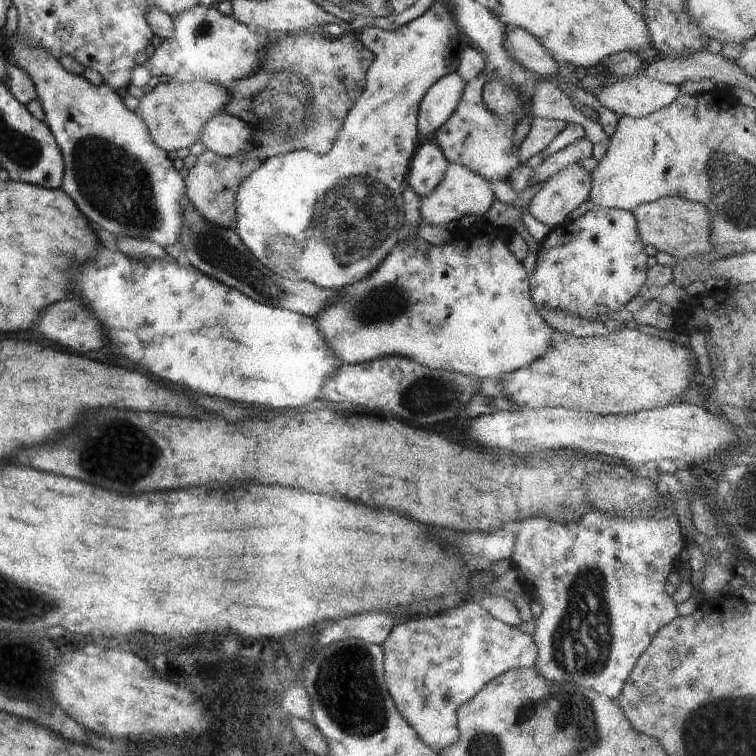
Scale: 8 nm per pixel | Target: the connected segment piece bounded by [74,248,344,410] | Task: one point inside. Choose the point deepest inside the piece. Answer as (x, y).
(185, 327)

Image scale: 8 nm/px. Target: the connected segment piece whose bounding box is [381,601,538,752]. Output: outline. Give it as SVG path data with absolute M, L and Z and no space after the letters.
M466 601L446 614L396 622L390 634L381 644L384 653L383 671L387 689L401 715L410 723L418 736L430 748L440 752L452 746L460 736L457 725L457 710L478 694L494 677L513 668L532 667L538 651L532 635L515 626L494 618L479 603Z

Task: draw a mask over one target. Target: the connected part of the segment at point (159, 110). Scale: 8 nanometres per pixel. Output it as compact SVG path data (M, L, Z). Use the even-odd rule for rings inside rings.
M172 80L167 83L156 83L151 92L140 98L135 113L146 123L146 128L156 146L166 152L177 151L198 142L206 122L224 112L225 106L230 101L231 92L217 82Z

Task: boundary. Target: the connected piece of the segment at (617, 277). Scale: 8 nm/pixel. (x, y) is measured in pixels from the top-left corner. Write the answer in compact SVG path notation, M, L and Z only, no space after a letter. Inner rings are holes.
M595 207L575 220L566 220L555 226L539 243L534 271L529 274L530 294L534 306L558 310L584 318L594 319L597 314L613 314L625 310L625 305L638 296L647 279L645 244L637 229L634 213L624 209Z

